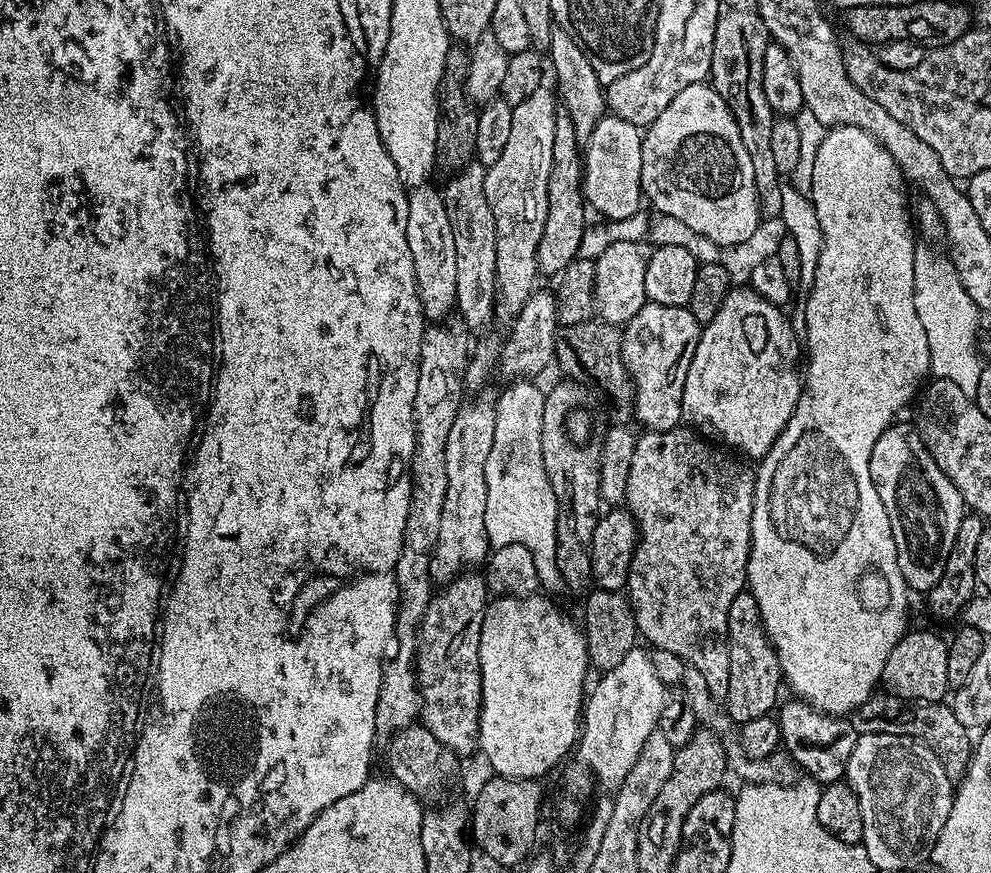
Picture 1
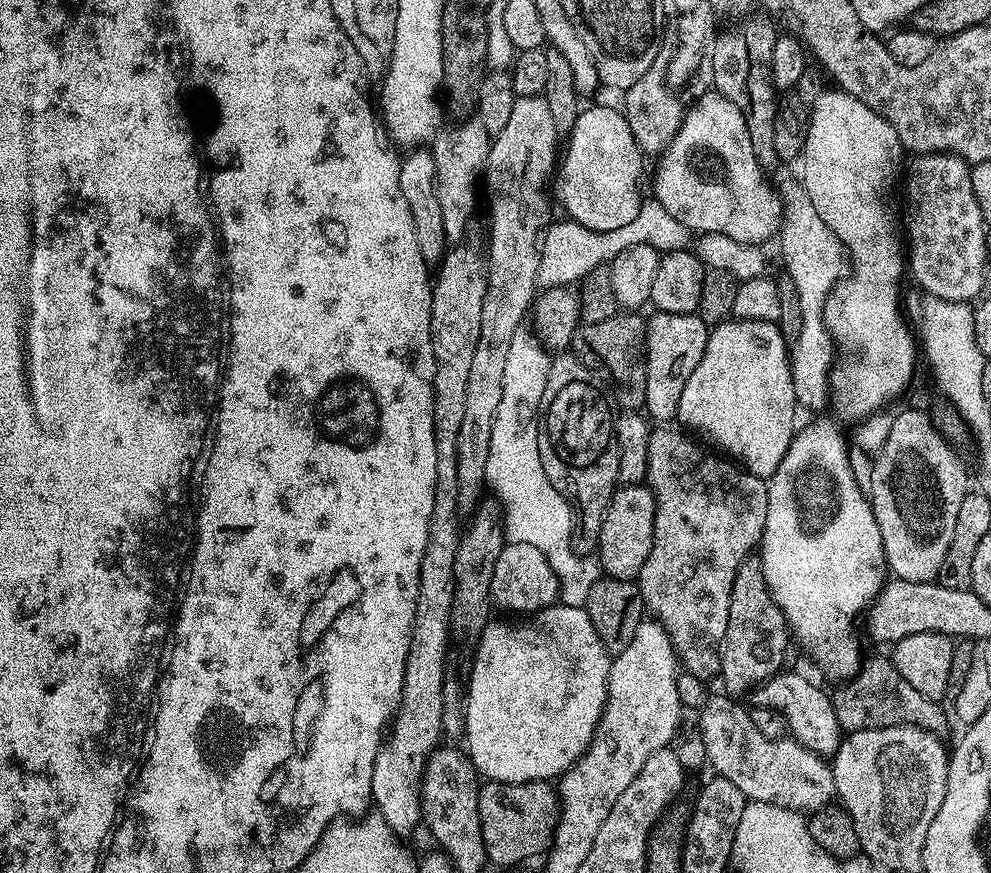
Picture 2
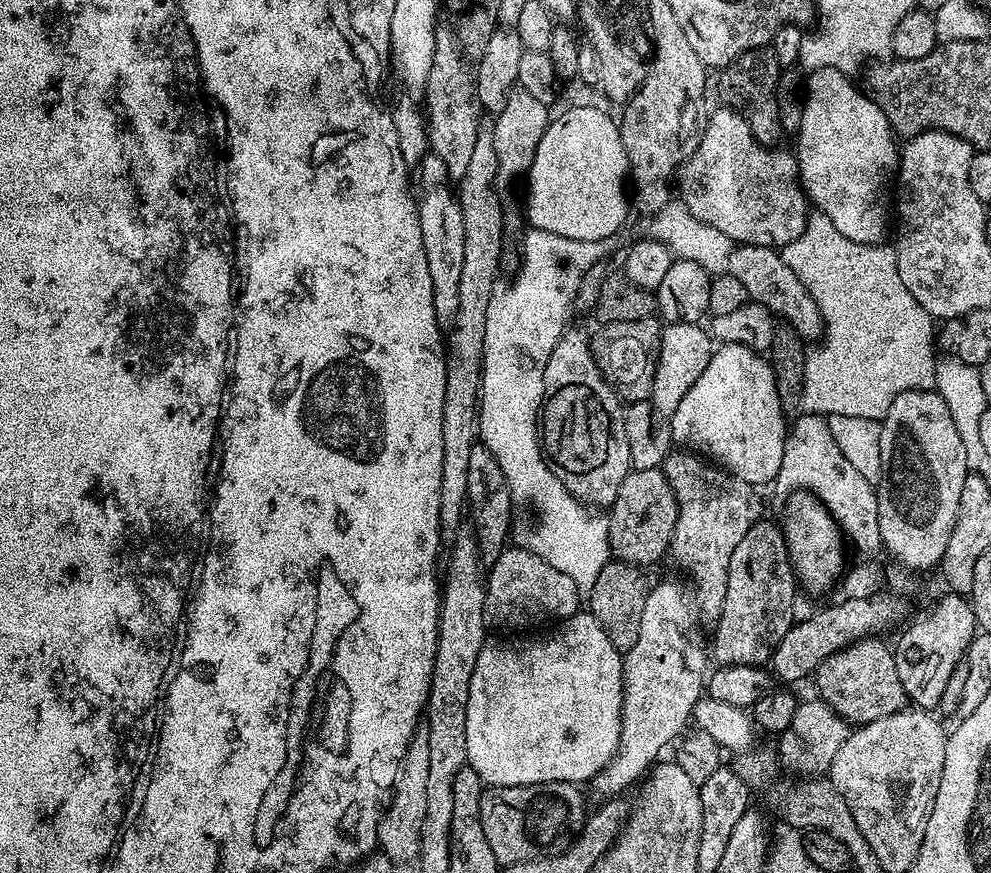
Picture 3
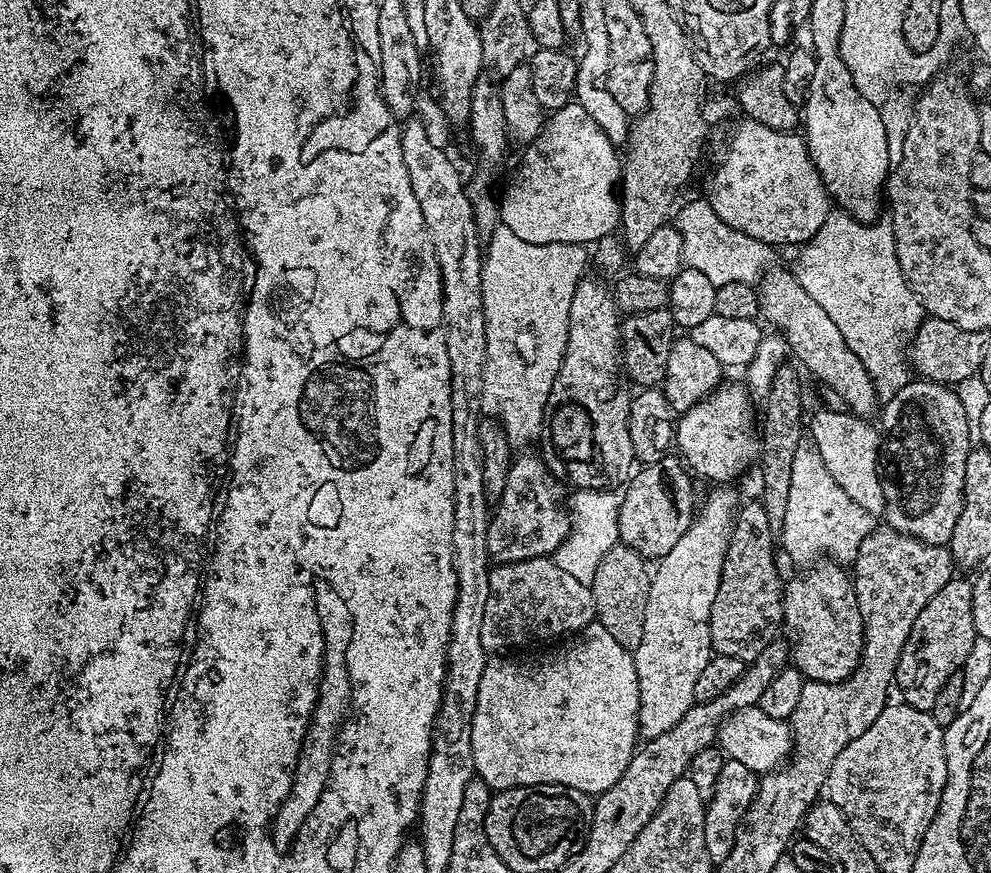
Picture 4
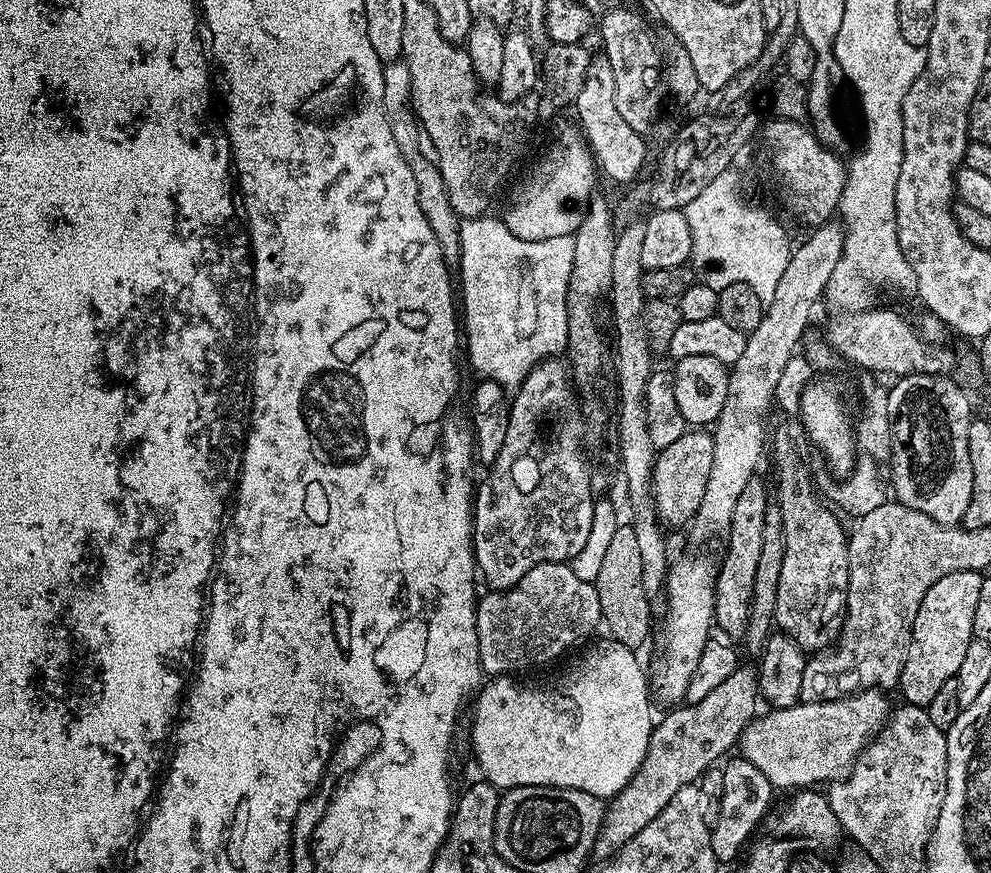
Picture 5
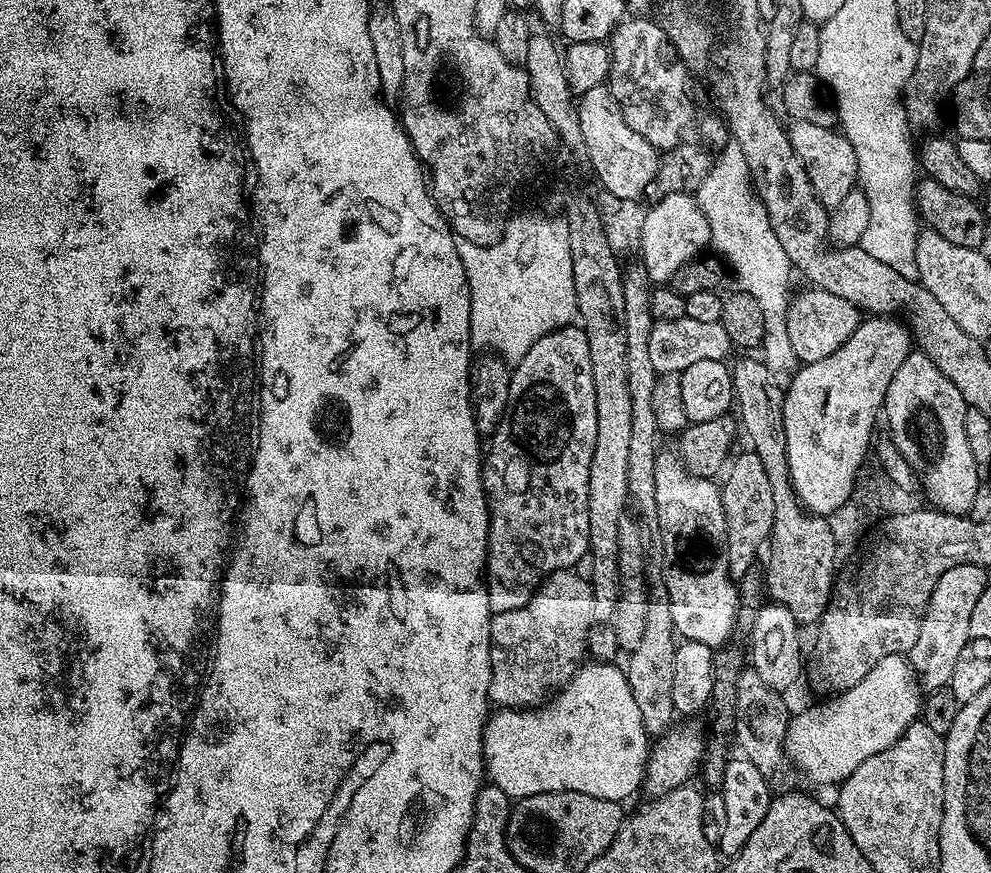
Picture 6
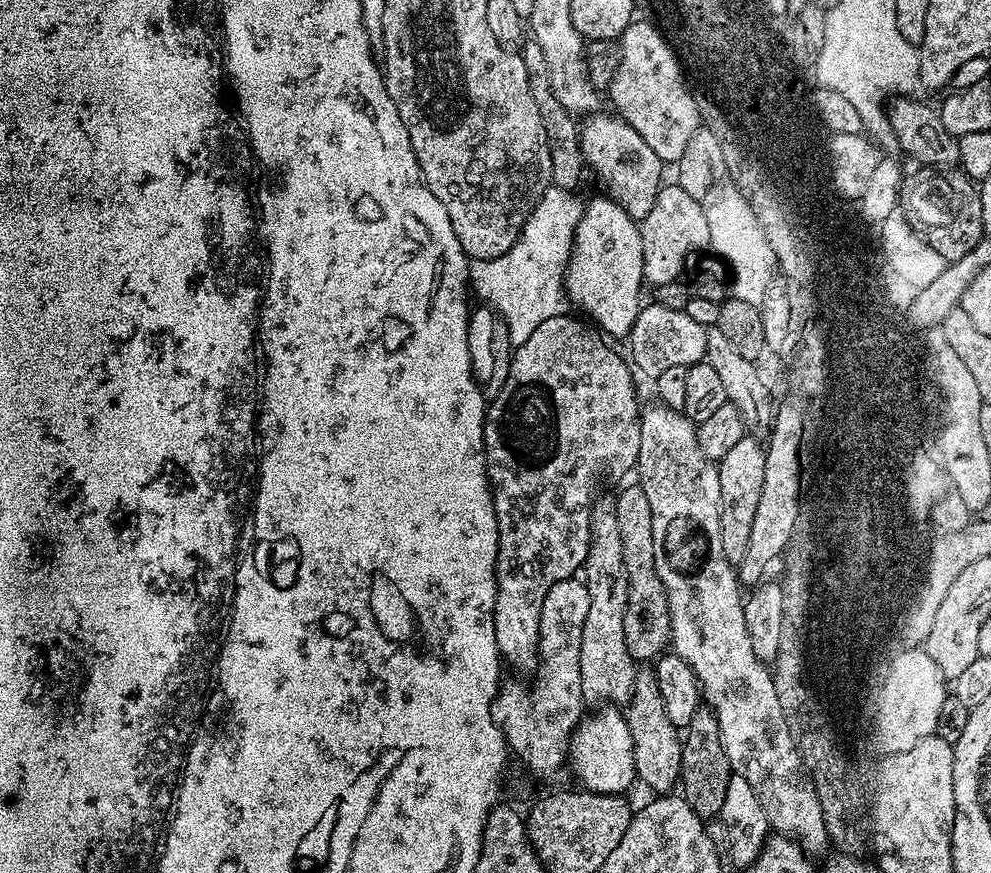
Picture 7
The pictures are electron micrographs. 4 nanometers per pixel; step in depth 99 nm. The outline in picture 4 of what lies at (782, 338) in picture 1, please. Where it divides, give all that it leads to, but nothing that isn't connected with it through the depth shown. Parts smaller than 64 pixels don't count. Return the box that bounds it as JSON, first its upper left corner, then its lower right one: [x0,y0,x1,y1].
[675,382,761,482]

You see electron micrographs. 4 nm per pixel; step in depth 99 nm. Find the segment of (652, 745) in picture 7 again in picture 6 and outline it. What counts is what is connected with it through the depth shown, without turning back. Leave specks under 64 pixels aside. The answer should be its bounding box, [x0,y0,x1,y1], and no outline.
[626,583,678,738]

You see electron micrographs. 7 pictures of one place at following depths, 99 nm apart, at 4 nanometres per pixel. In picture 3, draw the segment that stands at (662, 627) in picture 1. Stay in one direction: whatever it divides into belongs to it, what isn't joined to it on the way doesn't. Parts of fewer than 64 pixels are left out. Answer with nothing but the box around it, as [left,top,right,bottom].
[662,450,761,622]

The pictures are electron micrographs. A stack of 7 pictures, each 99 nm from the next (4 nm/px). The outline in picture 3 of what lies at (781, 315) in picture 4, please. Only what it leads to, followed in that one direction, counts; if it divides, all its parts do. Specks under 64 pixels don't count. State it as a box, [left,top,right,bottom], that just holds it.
[727,244,823,340]

